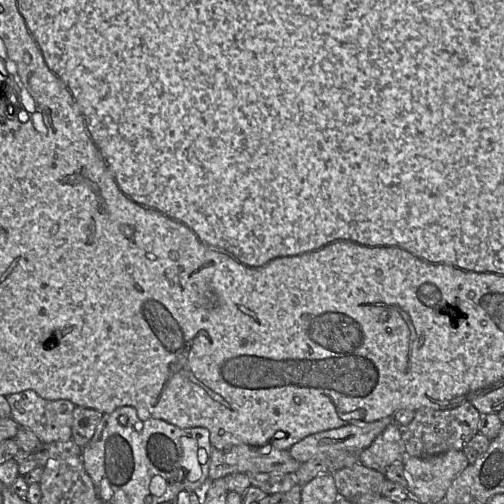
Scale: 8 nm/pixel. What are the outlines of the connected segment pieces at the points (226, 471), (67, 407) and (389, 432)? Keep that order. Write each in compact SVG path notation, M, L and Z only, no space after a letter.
M243 444L225 450L212 447L208 479L213 481L234 473L295 473L300 466L289 450L271 446Z
M34 390L10 394L6 399L11 418L34 432L42 443L72 439L73 410L76 405L70 400L44 399Z
M392 421L367 448L359 452L358 463L384 472L387 467L395 462L403 462L406 457L399 425Z

